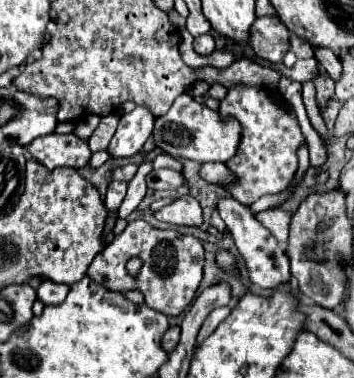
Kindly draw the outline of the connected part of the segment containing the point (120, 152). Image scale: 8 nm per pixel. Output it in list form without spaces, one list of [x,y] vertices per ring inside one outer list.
[[[137,106],[135,110],[121,116],[119,128],[107,150],[111,152],[113,158],[137,154],[151,136],[153,126],[155,126],[155,116],[151,114],[149,106]]]

